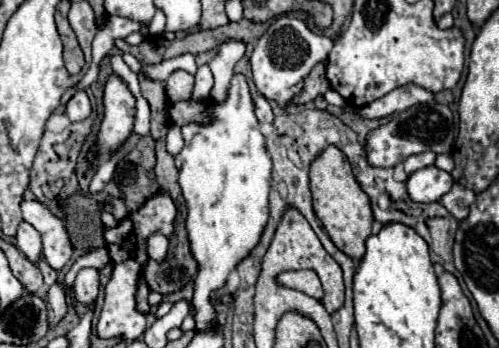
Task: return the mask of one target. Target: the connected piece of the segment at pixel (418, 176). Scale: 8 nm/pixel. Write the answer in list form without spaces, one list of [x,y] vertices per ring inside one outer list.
[[[427,166],[413,172],[407,180],[407,192],[415,202],[439,202],[443,194],[451,190],[455,180],[449,172],[439,170],[437,166]]]

